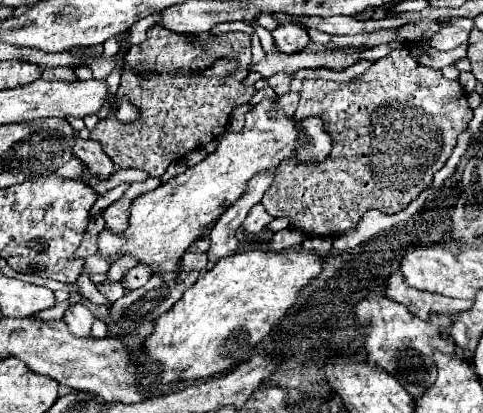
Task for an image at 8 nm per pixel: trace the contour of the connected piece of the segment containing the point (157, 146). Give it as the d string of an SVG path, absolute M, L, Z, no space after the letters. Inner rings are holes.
M154 25L148 39L142 45L134 45L126 53L126 71L122 73L118 95L128 97L140 109L140 121L122 125L112 113L100 121L90 133L92 141L100 143L104 153L120 169L144 169L150 177L162 177L170 163L180 161L188 151L204 147L206 143L220 139L228 127L228 119L234 107L244 105L256 93L254 87L244 87L242 79L248 75L250 35L246 33L222 33L216 35L216 43L206 47L194 47L190 35L178 35L164 27ZM228 57L238 61L238 71L228 77L202 77L200 71L214 61ZM142 65L156 73L148 79L138 77L132 67Z

